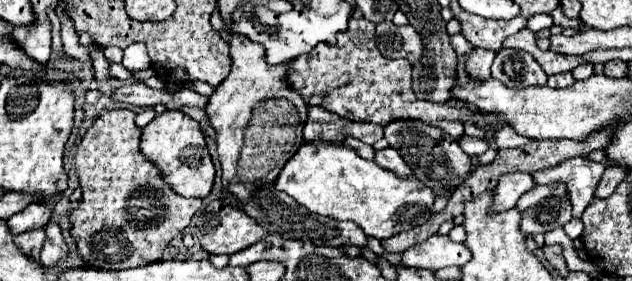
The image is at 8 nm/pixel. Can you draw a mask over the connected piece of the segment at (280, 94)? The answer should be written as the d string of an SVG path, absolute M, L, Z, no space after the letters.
M230 37L230 55L232 55L232 71L230 75L216 87L206 105L206 115L210 119L212 129L216 131L218 159L222 165L222 185L224 189L232 187L232 179L236 175L236 161L240 157L240 149L244 145L244 129L252 119L252 109L260 107L266 99L288 99L296 109L300 109L300 117L308 115L308 105L298 93L292 93L288 85L284 85L284 69L288 65L268 65L264 61L264 47L260 43L252 43L246 37Z

